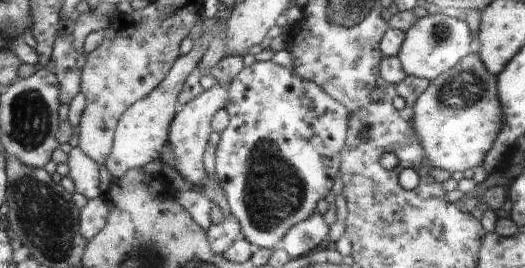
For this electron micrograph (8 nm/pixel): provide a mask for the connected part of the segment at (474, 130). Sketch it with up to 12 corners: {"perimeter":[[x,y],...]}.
{"perimeter":[[476,53],[430,81],[412,123],[432,169],[482,165],[504,129]]}

